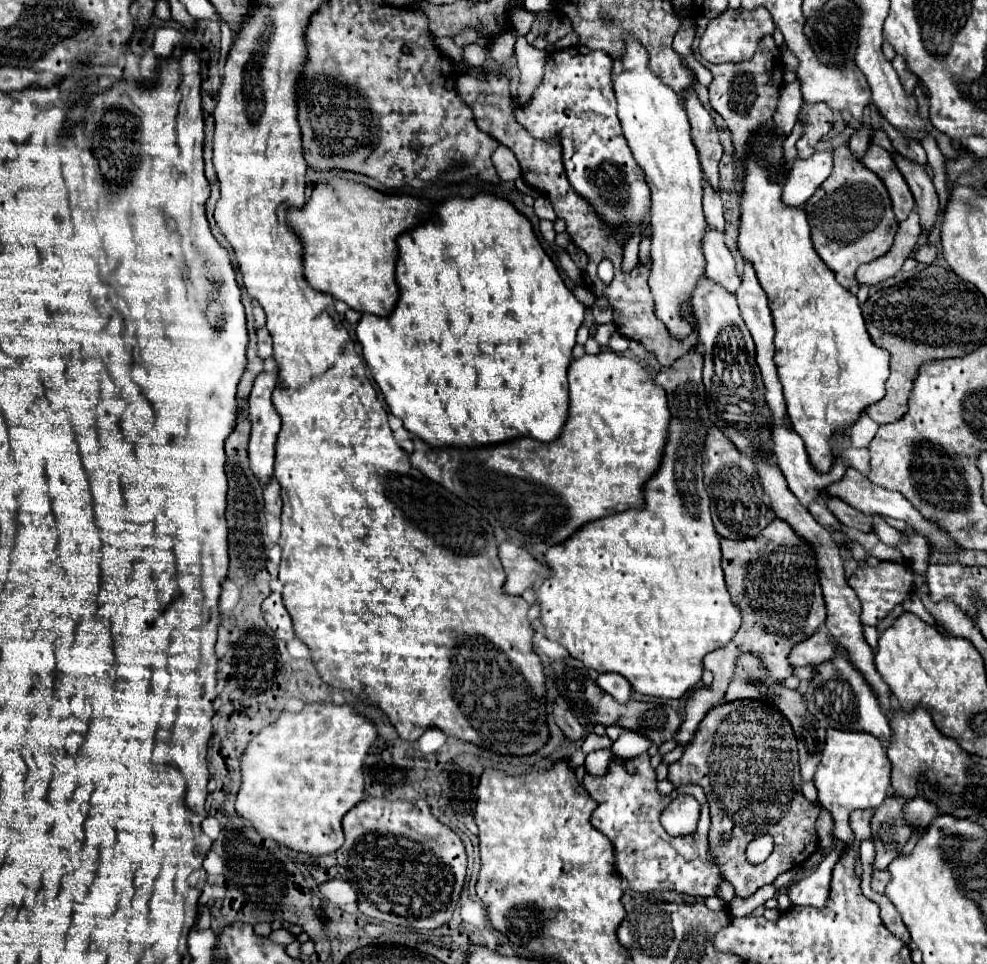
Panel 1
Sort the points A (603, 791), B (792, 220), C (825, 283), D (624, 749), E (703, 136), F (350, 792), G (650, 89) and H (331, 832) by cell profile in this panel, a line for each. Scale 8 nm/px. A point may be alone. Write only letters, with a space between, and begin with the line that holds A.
A
B C
D
E
F H
G

